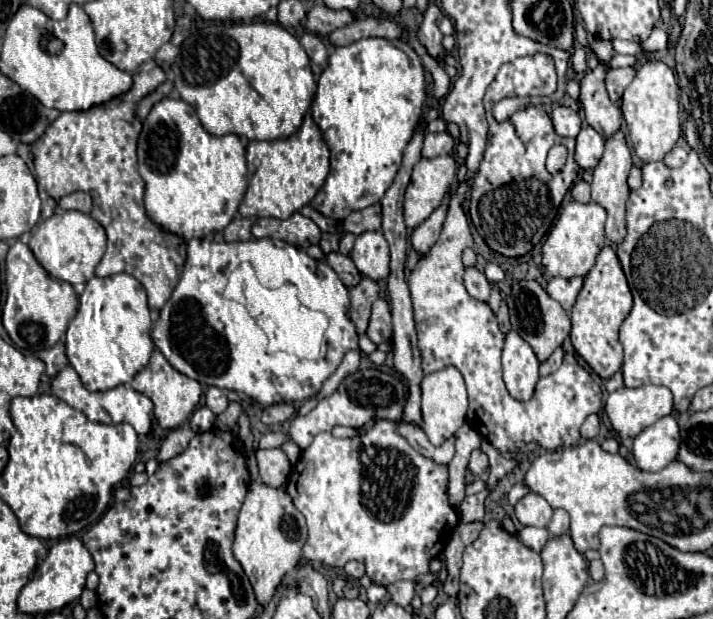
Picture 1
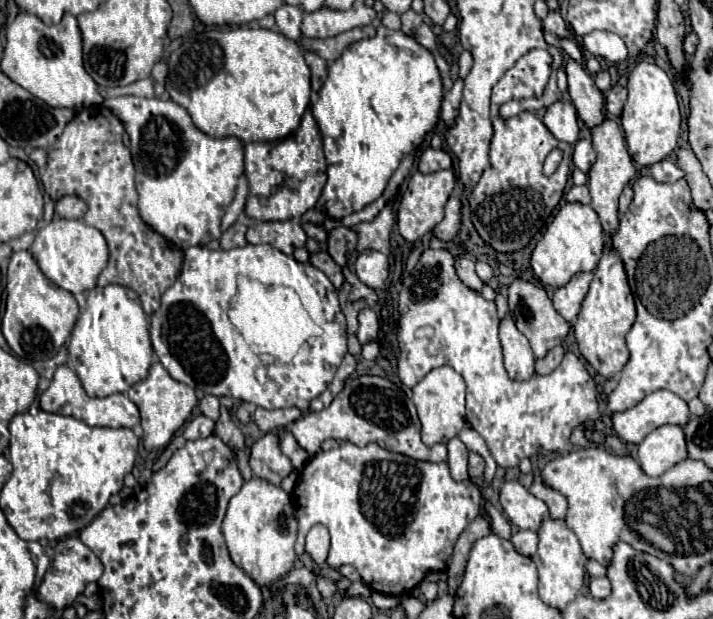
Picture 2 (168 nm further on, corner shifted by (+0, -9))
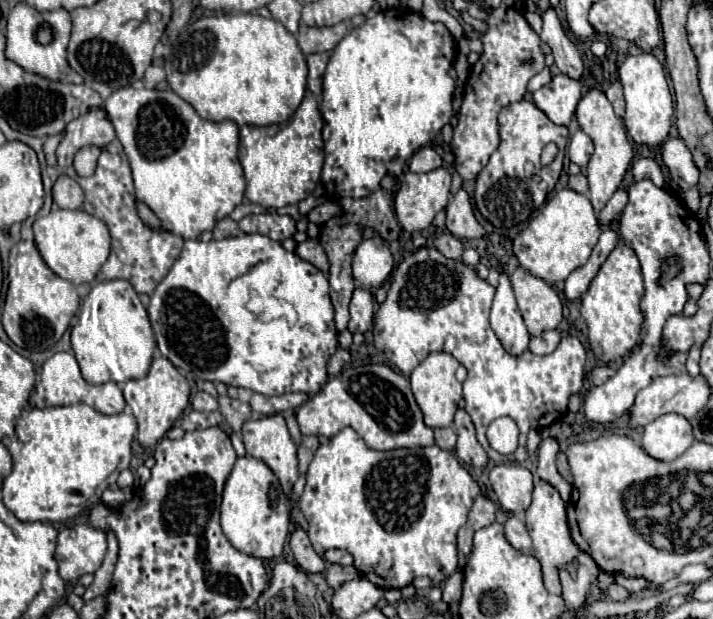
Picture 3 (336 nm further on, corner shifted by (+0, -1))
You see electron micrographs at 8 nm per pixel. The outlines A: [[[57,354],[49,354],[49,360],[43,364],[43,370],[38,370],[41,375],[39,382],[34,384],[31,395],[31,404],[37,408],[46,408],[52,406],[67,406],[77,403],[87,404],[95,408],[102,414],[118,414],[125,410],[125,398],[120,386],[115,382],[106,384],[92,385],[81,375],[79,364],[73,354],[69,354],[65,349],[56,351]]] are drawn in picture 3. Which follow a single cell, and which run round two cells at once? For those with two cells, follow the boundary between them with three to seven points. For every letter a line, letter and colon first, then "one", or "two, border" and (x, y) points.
A: one

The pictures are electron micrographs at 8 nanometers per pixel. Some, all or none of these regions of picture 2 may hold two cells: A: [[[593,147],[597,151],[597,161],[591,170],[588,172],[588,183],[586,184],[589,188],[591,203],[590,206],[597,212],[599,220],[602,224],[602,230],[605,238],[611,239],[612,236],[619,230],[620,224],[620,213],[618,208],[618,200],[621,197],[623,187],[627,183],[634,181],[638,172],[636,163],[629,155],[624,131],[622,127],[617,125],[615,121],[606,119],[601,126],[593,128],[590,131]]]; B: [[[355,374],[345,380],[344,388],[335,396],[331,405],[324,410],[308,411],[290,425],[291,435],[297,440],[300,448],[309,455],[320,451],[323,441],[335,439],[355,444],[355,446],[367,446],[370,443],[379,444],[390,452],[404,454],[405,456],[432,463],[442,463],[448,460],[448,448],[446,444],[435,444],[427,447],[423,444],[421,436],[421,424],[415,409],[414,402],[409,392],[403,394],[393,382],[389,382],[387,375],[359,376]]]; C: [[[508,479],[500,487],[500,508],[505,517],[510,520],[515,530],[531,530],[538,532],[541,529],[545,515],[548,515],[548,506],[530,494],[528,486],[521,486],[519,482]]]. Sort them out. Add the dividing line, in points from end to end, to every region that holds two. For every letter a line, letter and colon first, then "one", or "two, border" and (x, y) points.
A: one
B: one
C: one

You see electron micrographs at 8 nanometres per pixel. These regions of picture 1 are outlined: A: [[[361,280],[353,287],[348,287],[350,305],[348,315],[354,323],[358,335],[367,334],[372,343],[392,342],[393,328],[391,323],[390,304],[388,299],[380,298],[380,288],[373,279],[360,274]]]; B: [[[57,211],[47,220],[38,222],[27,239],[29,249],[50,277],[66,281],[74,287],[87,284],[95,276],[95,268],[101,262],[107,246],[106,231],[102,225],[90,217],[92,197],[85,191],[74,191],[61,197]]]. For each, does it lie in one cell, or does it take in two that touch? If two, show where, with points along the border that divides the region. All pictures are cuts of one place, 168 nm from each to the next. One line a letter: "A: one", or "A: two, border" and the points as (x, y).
A: two, border (379, 298), (370, 306), (366, 333)
B: two, border (58, 210), (73, 209), (89, 214)

